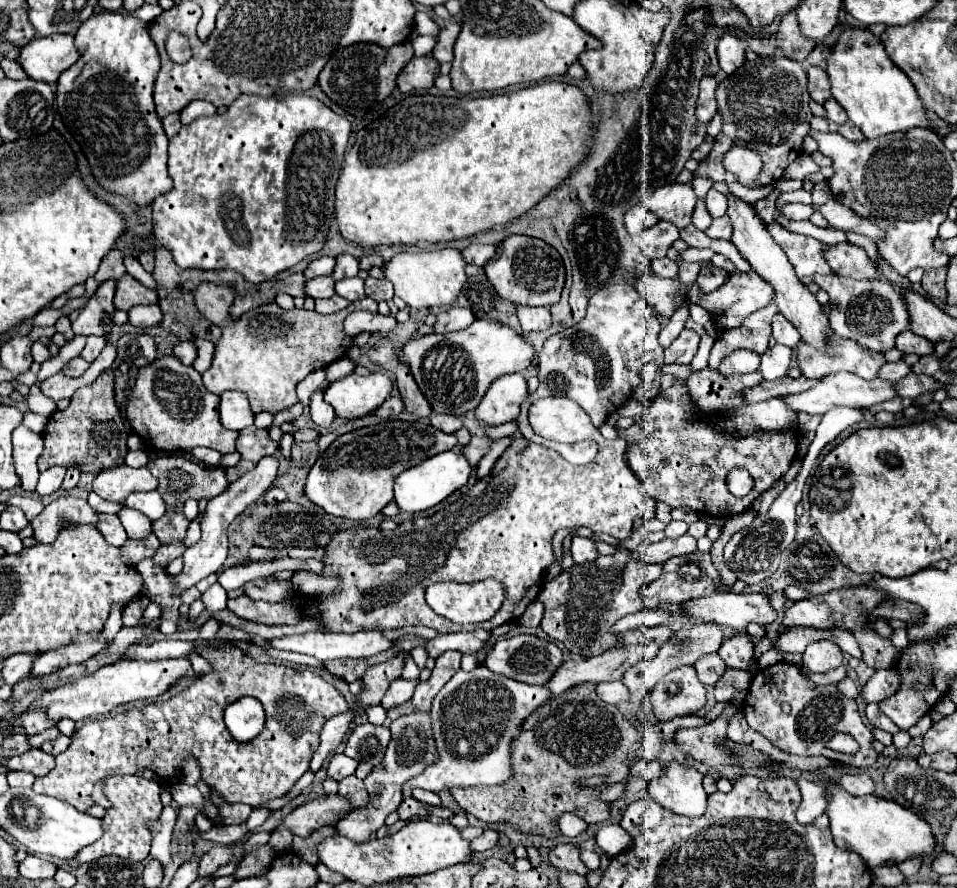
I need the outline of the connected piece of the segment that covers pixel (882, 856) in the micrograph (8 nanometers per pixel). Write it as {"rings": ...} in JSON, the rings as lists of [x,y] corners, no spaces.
{"rings":[[[826,783],[826,789],[830,795],[830,805],[826,809],[826,815],[830,815],[830,825],[836,845],[840,849],[858,851],[858,855],[862,855],[872,869],[880,865],[900,865],[910,857],[924,859],[934,853],[936,839],[930,823],[918,817],[916,813],[904,809],[896,801],[880,799],[876,795],[852,797],[838,791],[838,787],[834,787],[832,783]]]}

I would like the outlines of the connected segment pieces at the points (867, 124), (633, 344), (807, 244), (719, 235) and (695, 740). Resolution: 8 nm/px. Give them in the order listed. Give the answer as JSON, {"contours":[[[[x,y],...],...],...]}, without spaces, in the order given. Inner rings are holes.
{"contours":[[[[846,27],[828,59],[828,75],[832,97],[844,107],[848,119],[860,127],[866,139],[914,127],[932,129],[932,119],[926,115],[916,87],[902,71],[898,71],[886,55],[882,41],[868,29]]],[[[614,283],[596,291],[590,297],[586,317],[566,333],[552,335],[538,357],[538,389],[522,405],[518,417],[518,429],[524,439],[556,449],[572,465],[586,465],[596,457],[596,443],[582,441],[574,445],[558,445],[556,441],[544,441],[536,435],[528,423],[528,407],[540,397],[562,395],[576,401],[592,419],[594,427],[602,427],[606,417],[624,405],[640,385],[640,367],[648,361],[660,359],[664,349],[658,343],[662,323],[650,303],[646,303],[634,285]]],[[[770,221],[768,231],[770,231],[772,239],[788,255],[798,277],[810,277],[816,273],[822,273],[822,275],[832,273],[826,259],[822,259],[822,243],[820,241],[806,237],[806,235],[790,233],[778,221]]],[[[724,215],[720,219],[714,219],[712,225],[706,229],[706,235],[712,237],[712,239],[730,239],[732,235],[732,227],[730,227],[730,217]]],[[[730,703],[716,721],[696,729],[678,729],[674,735],[678,747],[684,753],[688,753],[696,761],[702,761],[708,767],[718,769],[730,781],[736,781],[738,777],[742,777],[744,771],[742,767],[738,767],[732,755],[728,755],[718,747],[718,741],[726,737],[726,727],[734,713],[740,713],[740,707]]]]}

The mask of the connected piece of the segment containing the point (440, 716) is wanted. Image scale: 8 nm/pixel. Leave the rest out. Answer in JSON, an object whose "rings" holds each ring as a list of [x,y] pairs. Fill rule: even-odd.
{"rings":[[[480,665],[474,671],[456,671],[456,675],[438,691],[432,701],[432,727],[438,747],[438,763],[404,785],[404,795],[410,789],[422,787],[442,791],[450,787],[500,785],[512,773],[510,741],[518,733],[520,723],[542,703],[550,699],[550,691],[540,685],[526,685],[506,675],[496,675]]]}

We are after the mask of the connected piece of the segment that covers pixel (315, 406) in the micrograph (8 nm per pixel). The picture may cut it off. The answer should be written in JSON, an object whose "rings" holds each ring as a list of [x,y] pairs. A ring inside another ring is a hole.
{"rings":[[[316,391],[312,395],[312,401],[310,401],[310,415],[312,415],[312,421],[320,427],[330,427],[330,423],[334,421],[336,413],[334,409],[322,399],[322,391]]]}

